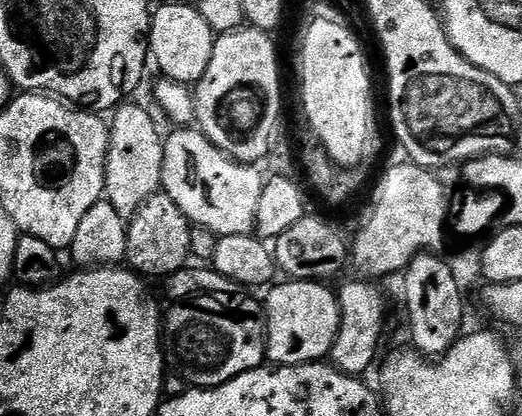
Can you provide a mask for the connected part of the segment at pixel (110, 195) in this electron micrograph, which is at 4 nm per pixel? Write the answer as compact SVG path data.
M134 101L119 106L109 120L110 148L106 158L106 193L105 202L120 213L120 217L129 220L142 208L144 201L162 191L162 174L164 173L163 132L158 132L154 119Z

